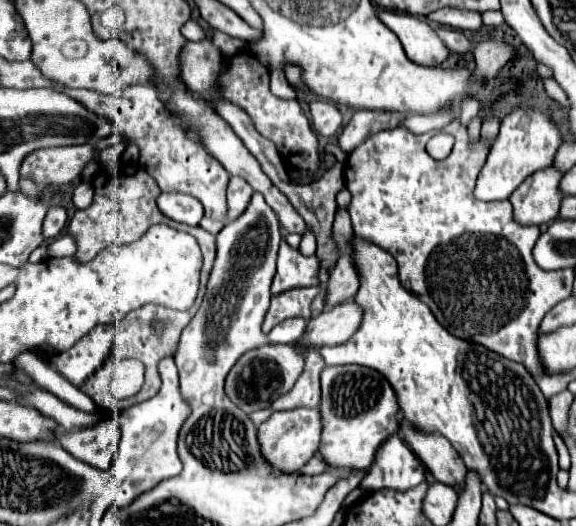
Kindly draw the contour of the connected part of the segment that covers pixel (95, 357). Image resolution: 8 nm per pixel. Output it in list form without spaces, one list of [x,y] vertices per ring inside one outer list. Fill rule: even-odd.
[[[113,324],[95,326],[89,334],[85,334],[85,338],[81,338],[81,342],[77,342],[73,348],[65,352],[51,354],[47,362],[55,366],[55,370],[63,378],[79,386],[87,376],[91,376],[105,362],[105,358],[109,356],[113,338],[115,338]]]

